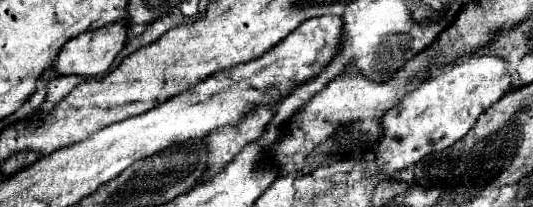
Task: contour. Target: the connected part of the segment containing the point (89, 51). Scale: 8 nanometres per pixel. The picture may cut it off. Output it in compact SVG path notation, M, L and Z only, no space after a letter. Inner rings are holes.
M115 22L109 26L79 34L77 38L71 38L67 40L67 44L63 44L63 48L59 50L59 56L55 58L55 64L51 64L51 70L57 74L77 74L83 78L97 78L109 70L115 56L121 52L125 44L125 36L127 36L127 26L123 22Z

